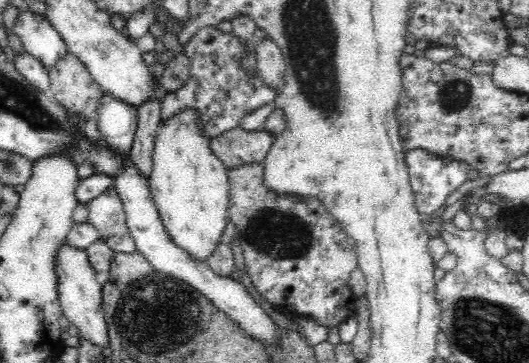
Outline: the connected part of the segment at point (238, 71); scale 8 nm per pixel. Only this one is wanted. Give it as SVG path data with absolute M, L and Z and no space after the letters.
M216 26L204 27L184 45L184 53L190 59L190 68L185 85L167 93L161 102L160 121L163 122L180 110L196 108L202 118L202 134L208 138L222 135L238 127L245 115L255 109L275 101L274 88L266 86L264 80L256 72L247 74L242 70L240 59L246 55L247 43L233 33L222 33Z

